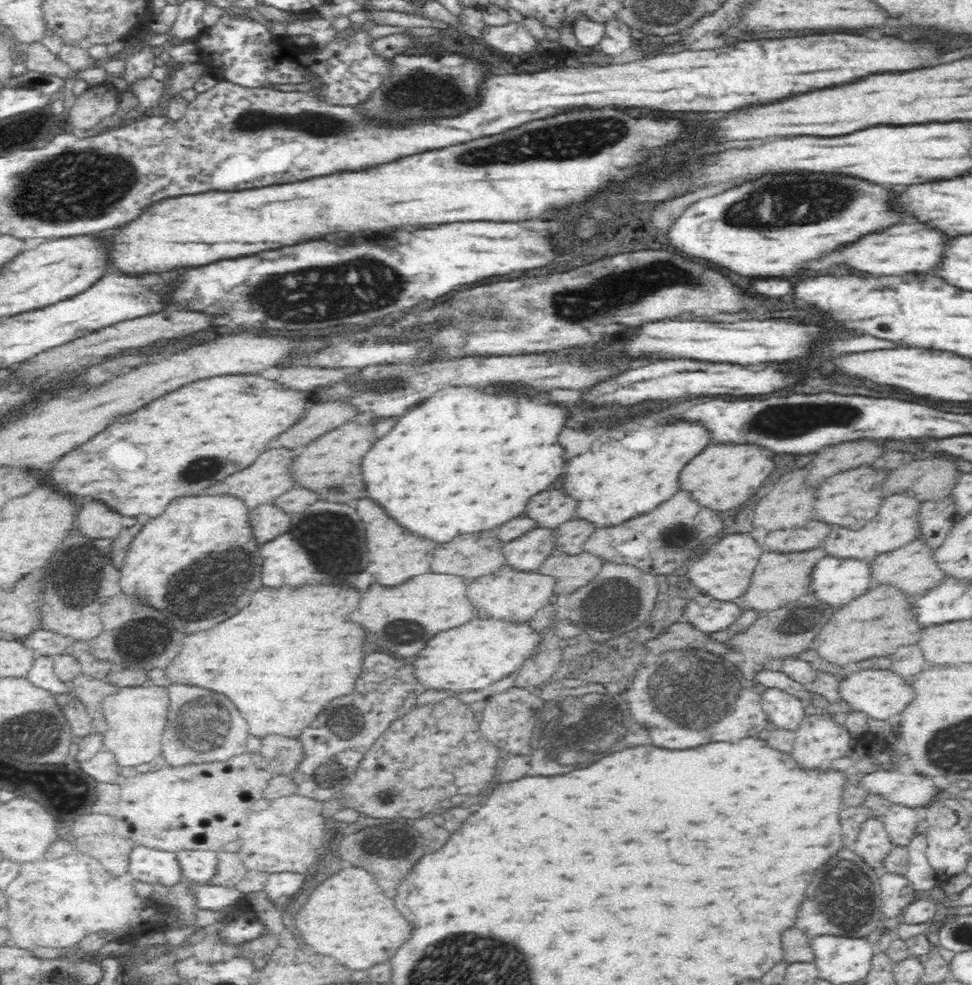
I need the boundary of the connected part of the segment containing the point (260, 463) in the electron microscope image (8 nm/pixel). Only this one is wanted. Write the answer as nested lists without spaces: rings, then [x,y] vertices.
[[[276,448],[276,450],[266,450],[262,452],[254,464],[250,464],[248,468],[244,468],[242,472],[236,472],[232,476],[226,476],[226,480],[206,488],[204,494],[208,496],[216,496],[216,494],[224,494],[224,496],[232,496],[238,500],[244,500],[246,508],[252,510],[267,503],[272,504],[277,497],[285,494],[288,488],[294,487],[293,480],[286,480],[286,468],[292,460],[292,452],[286,448]]]

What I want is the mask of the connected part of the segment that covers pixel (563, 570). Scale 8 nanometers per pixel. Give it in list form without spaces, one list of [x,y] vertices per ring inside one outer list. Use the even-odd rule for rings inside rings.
[[[554,553],[546,558],[536,570],[542,576],[551,576],[555,580],[553,594],[569,595],[583,584],[594,580],[604,562],[588,553],[562,555]]]

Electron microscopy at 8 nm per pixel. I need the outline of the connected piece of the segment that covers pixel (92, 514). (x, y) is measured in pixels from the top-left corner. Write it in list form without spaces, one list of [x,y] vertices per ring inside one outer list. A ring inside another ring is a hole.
[[[84,504],[76,512],[76,526],[86,540],[114,538],[122,530],[120,518],[122,516],[110,512],[108,508],[102,508],[102,504]]]

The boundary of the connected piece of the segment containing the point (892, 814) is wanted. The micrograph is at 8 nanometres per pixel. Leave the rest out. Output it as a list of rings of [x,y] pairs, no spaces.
[[[892,804],[889,809],[880,816],[893,844],[907,846],[910,840],[916,836],[917,808]]]

